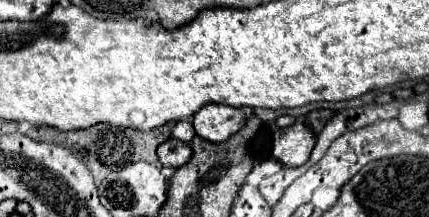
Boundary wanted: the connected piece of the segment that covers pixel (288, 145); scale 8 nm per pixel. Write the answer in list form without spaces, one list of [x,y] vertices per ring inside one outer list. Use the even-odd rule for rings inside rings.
[[[295,122],[289,128],[279,128],[273,136],[273,158],[283,166],[305,164],[315,144],[313,132],[303,124]]]

